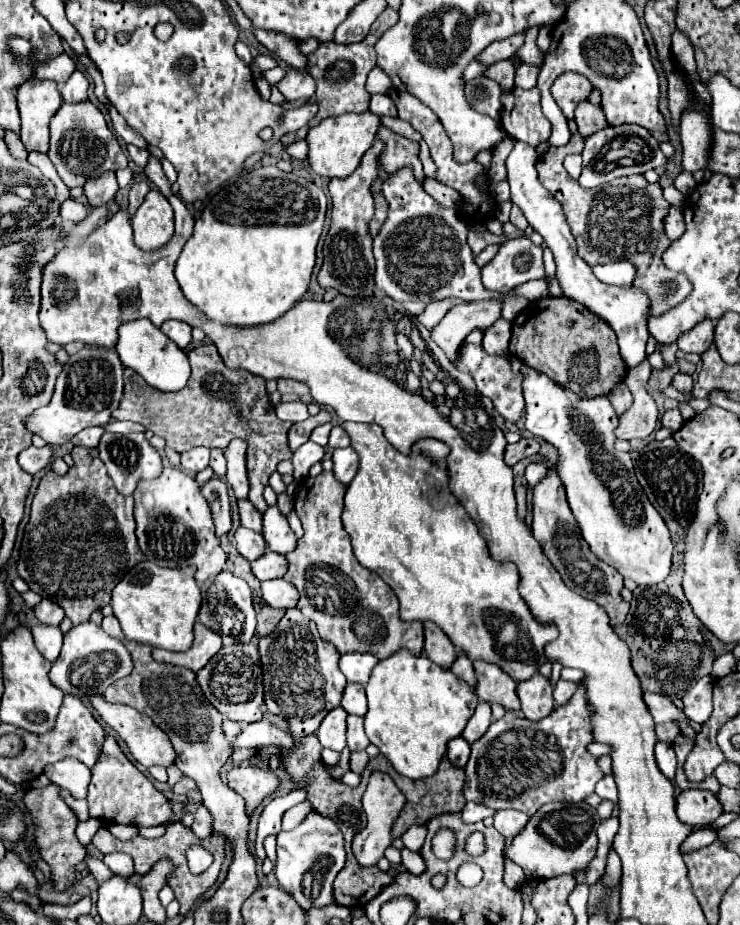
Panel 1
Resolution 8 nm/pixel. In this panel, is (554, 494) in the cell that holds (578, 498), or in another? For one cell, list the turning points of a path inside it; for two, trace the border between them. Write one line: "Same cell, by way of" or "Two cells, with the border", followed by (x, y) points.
Two cells, with the border (556, 465), (557, 472), (566, 490), (567, 502), (573, 511), (575, 520), (578, 522), (585, 542), (590, 546), (591, 552)

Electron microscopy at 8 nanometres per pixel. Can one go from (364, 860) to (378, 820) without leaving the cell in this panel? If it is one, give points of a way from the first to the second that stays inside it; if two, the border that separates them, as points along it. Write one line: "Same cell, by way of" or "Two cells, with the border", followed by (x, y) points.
Same cell, by way of (371, 840)

